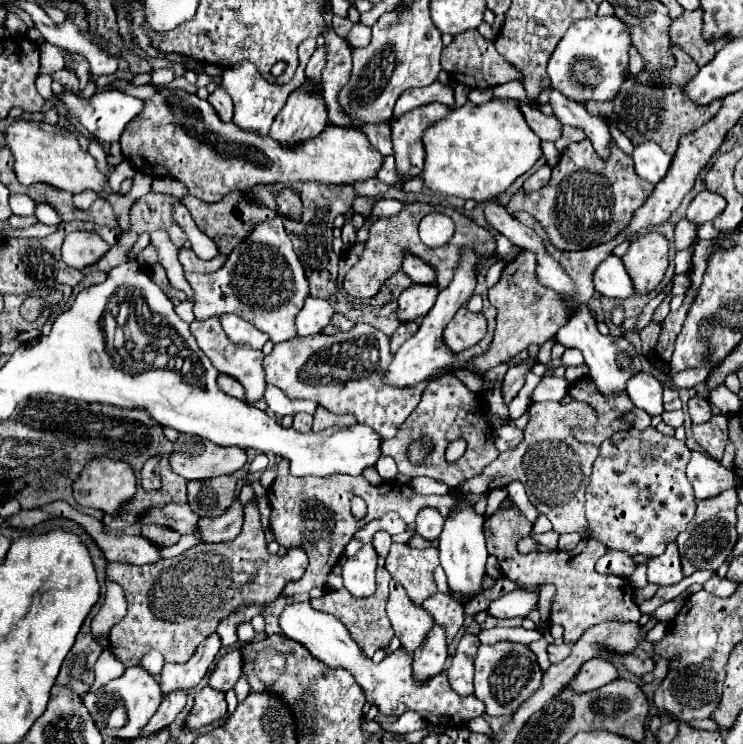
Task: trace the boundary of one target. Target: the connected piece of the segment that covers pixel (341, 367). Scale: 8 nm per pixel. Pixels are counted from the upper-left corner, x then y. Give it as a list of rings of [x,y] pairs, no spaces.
[[[356,324],[348,332],[336,332],[336,334],[314,334],[308,338],[292,338],[286,342],[280,342],[274,346],[274,350],[264,358],[264,372],[266,372],[266,382],[278,386],[290,400],[314,400],[326,410],[334,414],[352,414],[360,424],[366,424],[374,428],[378,434],[384,438],[392,438],[400,424],[412,414],[412,410],[418,406],[422,390],[426,388],[428,382],[420,382],[412,388],[388,388],[382,382],[384,372],[388,370],[388,364],[392,360],[390,354],[390,338],[372,328],[370,324]]]

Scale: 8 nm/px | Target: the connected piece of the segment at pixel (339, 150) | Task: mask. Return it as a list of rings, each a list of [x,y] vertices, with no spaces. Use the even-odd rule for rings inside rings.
[[[162,88],[160,92],[156,92],[156,96],[152,96],[152,100],[146,100],[144,112],[142,112],[136,120],[132,120],[132,122],[128,124],[128,128],[126,128],[124,134],[122,134],[120,144],[122,144],[122,154],[126,156],[128,162],[132,162],[132,166],[134,166],[138,172],[142,172],[142,174],[146,174],[146,176],[152,176],[152,178],[164,178],[164,176],[174,178],[174,180],[182,182],[182,184],[186,186],[186,190],[188,190],[192,196],[196,196],[198,200],[208,202],[208,204],[220,202],[220,200],[222,200],[228,192],[232,192],[232,190],[248,190],[248,188],[252,188],[252,186],[256,186],[256,184],[260,184],[260,182],[262,182],[262,184],[272,184],[272,182],[290,182],[290,184],[294,184],[294,182],[354,184],[354,182],[362,182],[362,180],[368,180],[368,178],[376,178],[378,170],[382,168],[382,160],[384,160],[384,156],[370,144],[368,138],[364,138],[364,134],[362,134],[360,130],[340,128],[340,126],[328,126],[328,128],[324,128],[324,132],[322,132],[320,136],[316,136],[316,140],[308,140],[306,144],[300,144],[300,146],[296,146],[296,148],[282,148],[282,146],[276,144],[270,136],[256,136],[254,132],[244,132],[244,130],[240,130],[238,126],[234,126],[232,122],[224,124],[224,122],[216,116],[216,112],[214,112],[214,108],[208,104],[208,100],[200,100],[200,98],[194,96],[194,94],[180,92],[180,90],[166,90],[166,88]]]

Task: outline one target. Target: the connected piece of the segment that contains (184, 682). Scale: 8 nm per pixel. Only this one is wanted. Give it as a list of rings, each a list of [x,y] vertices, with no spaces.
[[[212,634],[204,640],[204,644],[200,644],[196,654],[186,664],[164,664],[160,674],[162,694],[194,688],[206,676],[218,650],[220,650],[220,638],[218,634]]]

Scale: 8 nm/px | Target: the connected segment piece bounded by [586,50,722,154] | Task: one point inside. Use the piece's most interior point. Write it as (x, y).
(652, 107)

